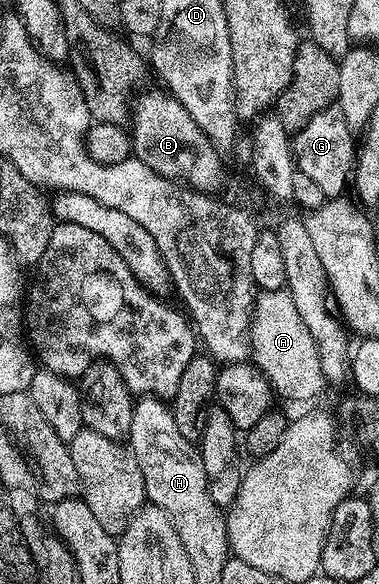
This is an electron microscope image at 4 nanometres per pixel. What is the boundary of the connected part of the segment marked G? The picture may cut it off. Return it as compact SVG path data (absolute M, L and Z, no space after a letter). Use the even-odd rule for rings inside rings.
M334 103L311 115L303 128L292 134L295 169L312 179L326 199L340 198L344 194L341 192L344 191L345 184L348 186L354 176L359 145L357 141L353 142L353 133L354 126L349 125L340 106Z

